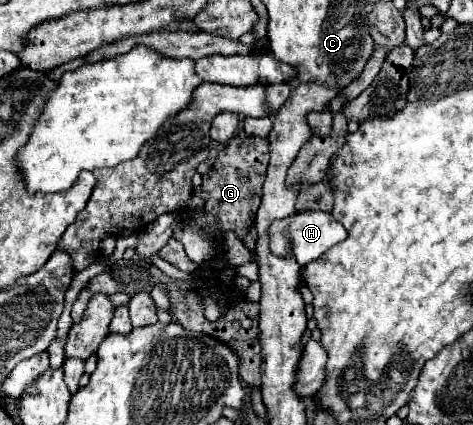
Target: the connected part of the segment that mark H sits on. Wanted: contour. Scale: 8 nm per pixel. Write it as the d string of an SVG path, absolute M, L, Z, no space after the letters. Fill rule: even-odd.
M303 211L303 213L295 213L293 219L287 219L285 223L273 223L271 247L273 247L275 255L293 253L297 263L301 267L305 267L307 263L311 263L319 255L323 255L327 249L331 249L333 245L341 243L345 237L347 237L345 227L341 227L341 223L331 213L325 213L325 211ZM289 243L291 243L291 251L287 247Z

